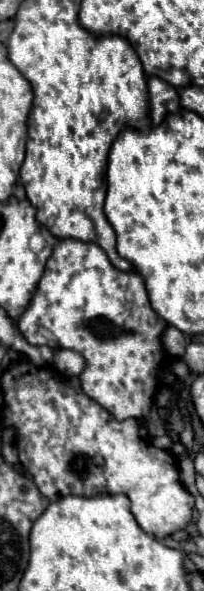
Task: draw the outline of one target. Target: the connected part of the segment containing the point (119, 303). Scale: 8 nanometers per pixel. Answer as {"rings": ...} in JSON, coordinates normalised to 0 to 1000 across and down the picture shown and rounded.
{"rings":[[[309,404],[279,411],[152,516],[93,540],[83,553],[142,584],[240,584],[260,591],[348,591],[397,597],[426,611],[426,621],[397,631],[407,662],[544,695],[564,709],[691,709],[730,702],[750,665],[779,651],[789,614],[809,607],[789,563],[819,547],[740,523],[691,465],[662,459],[613,462],[564,455],[475,411],[407,411],[368,404]]]}

